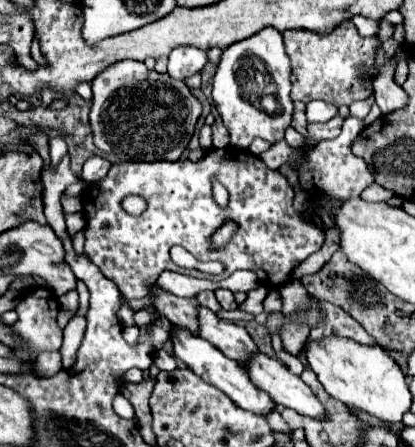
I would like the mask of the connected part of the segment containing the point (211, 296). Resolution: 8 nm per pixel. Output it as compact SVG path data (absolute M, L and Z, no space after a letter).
M210 290L202 291L197 294L197 299L200 305L208 307L215 313L218 313L218 311L220 311L220 304L217 302L217 299L213 291Z

